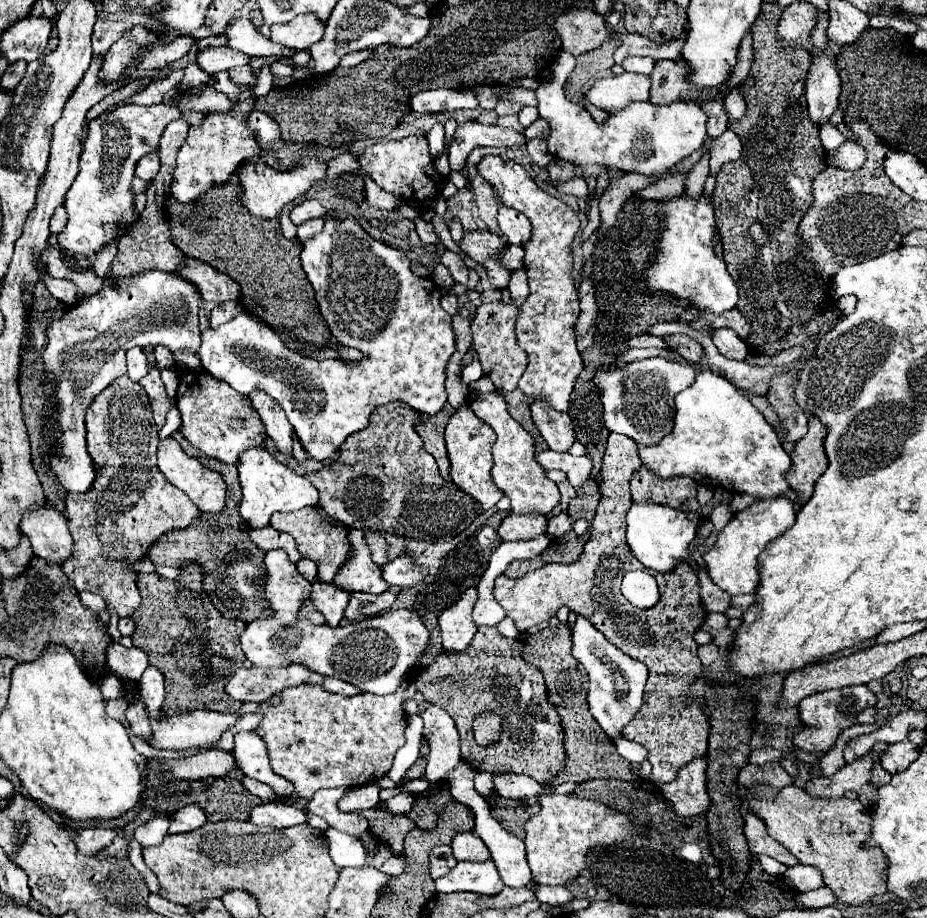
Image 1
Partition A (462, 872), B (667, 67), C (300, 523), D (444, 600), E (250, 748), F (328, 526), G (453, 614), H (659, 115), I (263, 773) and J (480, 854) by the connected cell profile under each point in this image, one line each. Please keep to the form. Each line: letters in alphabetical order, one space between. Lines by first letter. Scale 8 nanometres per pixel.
A
B
C F
D
E I
G
H
J

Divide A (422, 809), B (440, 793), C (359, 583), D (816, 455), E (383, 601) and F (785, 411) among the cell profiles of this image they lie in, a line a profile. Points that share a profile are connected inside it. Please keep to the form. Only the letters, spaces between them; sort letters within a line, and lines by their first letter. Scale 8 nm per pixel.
A B
C
D
E
F

